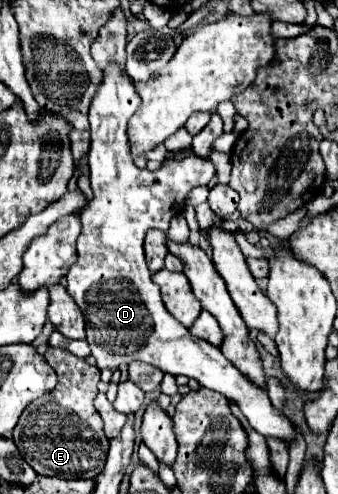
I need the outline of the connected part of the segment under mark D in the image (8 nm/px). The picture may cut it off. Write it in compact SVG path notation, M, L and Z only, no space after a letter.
M110 61L108 67L104 69L102 81L94 93L94 99L90 103L90 183L94 197L92 201L82 209L80 219L82 219L82 233L78 237L78 261L70 267L66 281L68 281L68 293L74 297L78 307L84 313L86 319L86 339L92 349L92 355L96 357L98 369L118 369L122 363L130 363L134 359L150 363L158 367L162 373L170 375L186 375L194 377L202 387L214 389L222 395L226 395L230 401L238 401L238 407L242 407L242 413L250 421L250 425L262 433L264 437L278 437L284 441L294 439L294 429L288 417L280 415L270 399L268 393L258 389L256 385L250 385L238 369L222 355L222 351L194 335L184 325L178 325L170 313L166 313L166 307L162 305L160 299L160 289L158 285L152 283L152 273L146 265L144 257L144 235L150 227L160 227L168 229L168 223L174 215L178 215L178 205L180 211L184 209L186 197L192 191L192 187L206 185L216 169L210 159L210 155L200 157L194 151L184 153L184 159L164 159L162 167L158 171L140 171L132 161L130 161L130 147L126 141L126 125L128 119L136 113L140 107L140 97L134 87L134 79L116 63Z

